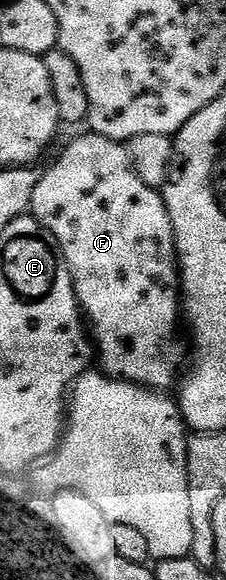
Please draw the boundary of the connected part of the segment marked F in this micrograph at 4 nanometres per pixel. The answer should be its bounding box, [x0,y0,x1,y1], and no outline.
[29,133,185,392]

